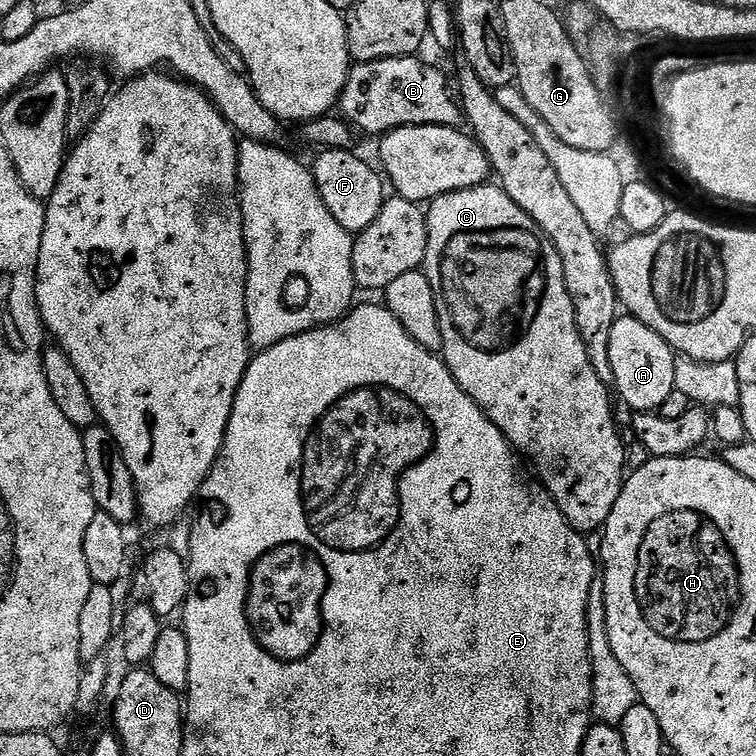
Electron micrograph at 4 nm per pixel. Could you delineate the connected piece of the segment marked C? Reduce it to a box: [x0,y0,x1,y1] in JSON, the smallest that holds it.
[422,182,626,534]

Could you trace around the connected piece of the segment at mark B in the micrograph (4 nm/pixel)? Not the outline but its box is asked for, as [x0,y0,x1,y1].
[338,55,462,138]

